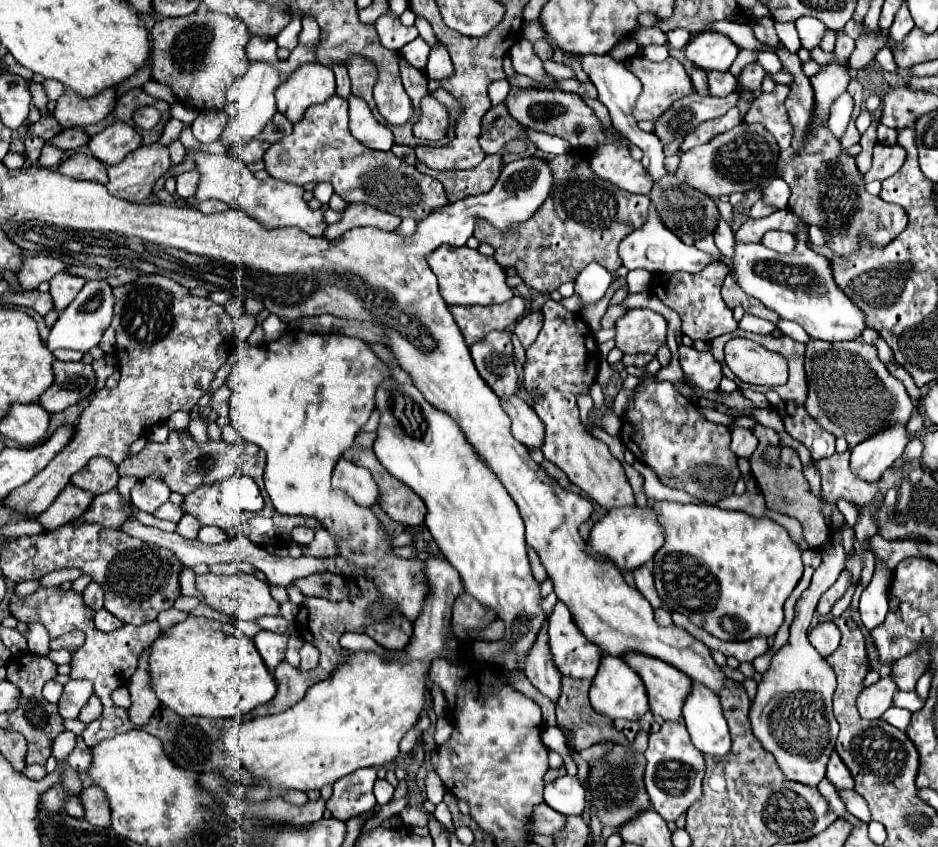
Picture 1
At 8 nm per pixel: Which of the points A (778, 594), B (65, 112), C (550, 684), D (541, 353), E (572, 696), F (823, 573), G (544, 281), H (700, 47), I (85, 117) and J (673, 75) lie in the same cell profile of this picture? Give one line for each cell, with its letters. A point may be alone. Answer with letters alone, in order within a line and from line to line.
A
B I
C
D
E
F
G
H
J

